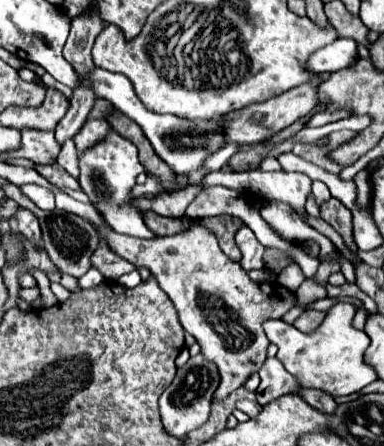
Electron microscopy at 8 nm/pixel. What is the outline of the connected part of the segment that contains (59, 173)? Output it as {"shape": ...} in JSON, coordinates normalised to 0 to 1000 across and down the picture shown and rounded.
{"shape":[[[130,368],[130,372],[89,372],[89,381],[104,390],[104,395],[115,395],[130,413],[141,413],[141,417],[172,417],[172,422],[182,422],[182,426],[208,426],[208,417],[203,417],[203,404],[198,399],[188,399],[172,381],[161,381],[151,368]]]}

